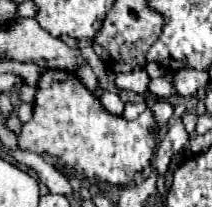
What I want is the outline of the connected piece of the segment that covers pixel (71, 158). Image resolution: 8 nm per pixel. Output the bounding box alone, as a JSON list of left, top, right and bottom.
[19,69,157,185]

